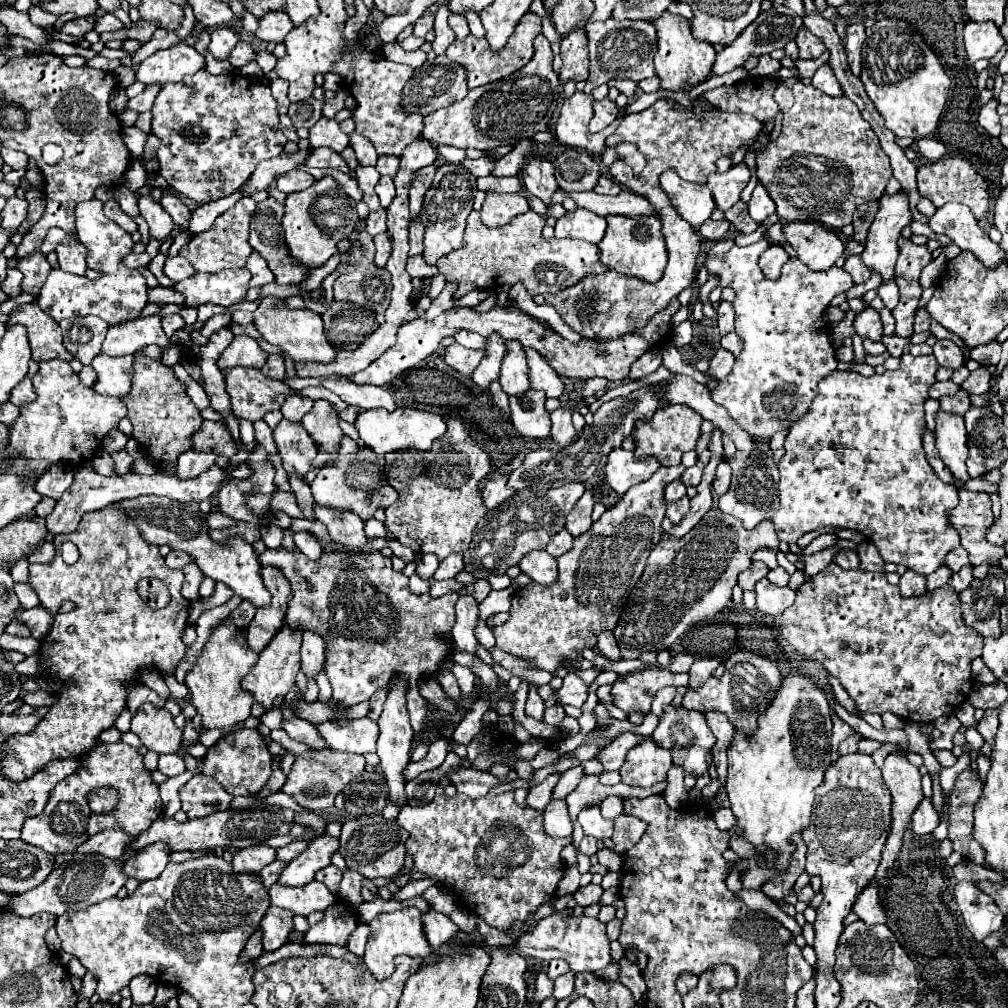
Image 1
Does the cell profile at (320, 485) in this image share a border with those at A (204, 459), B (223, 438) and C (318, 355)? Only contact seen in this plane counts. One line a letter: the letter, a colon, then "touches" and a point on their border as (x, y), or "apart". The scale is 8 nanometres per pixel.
A: apart
B: apart
C: apart

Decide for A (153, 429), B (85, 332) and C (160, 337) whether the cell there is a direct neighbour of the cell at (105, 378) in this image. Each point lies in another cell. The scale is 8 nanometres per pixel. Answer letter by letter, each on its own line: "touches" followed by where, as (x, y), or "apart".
A: touches (132, 377)
B: touches (93, 358)
C: touches (116, 356)

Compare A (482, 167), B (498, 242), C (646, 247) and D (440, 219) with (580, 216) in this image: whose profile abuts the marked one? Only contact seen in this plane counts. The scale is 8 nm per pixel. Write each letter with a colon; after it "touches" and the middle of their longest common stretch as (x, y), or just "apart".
A: apart
B: touches (576, 238)
C: touches (604, 232)
D: apart

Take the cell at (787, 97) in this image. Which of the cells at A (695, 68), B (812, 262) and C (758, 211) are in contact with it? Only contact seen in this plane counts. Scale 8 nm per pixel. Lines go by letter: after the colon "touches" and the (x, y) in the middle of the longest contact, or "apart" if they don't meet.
A: apart
B: touches (811, 221)
C: touches (773, 202)

